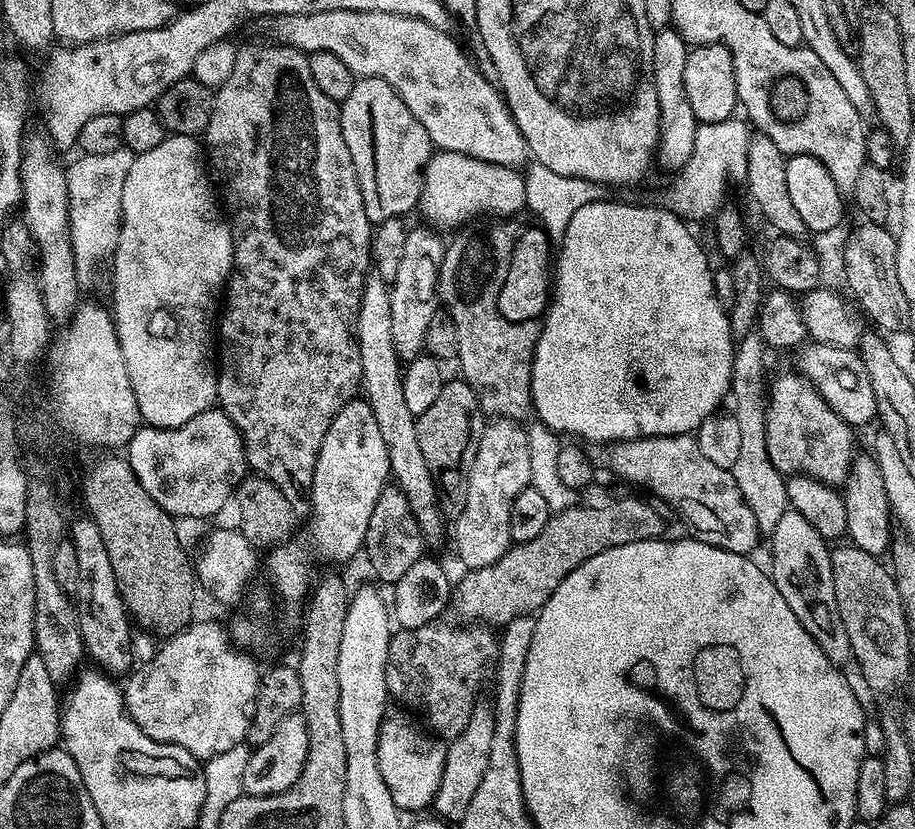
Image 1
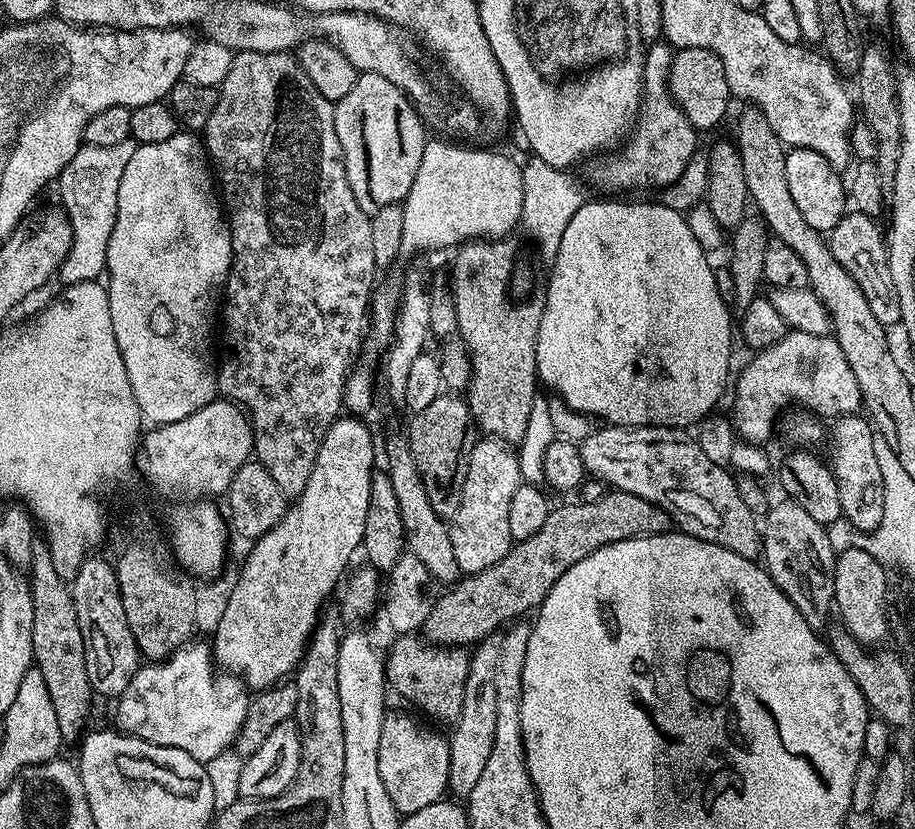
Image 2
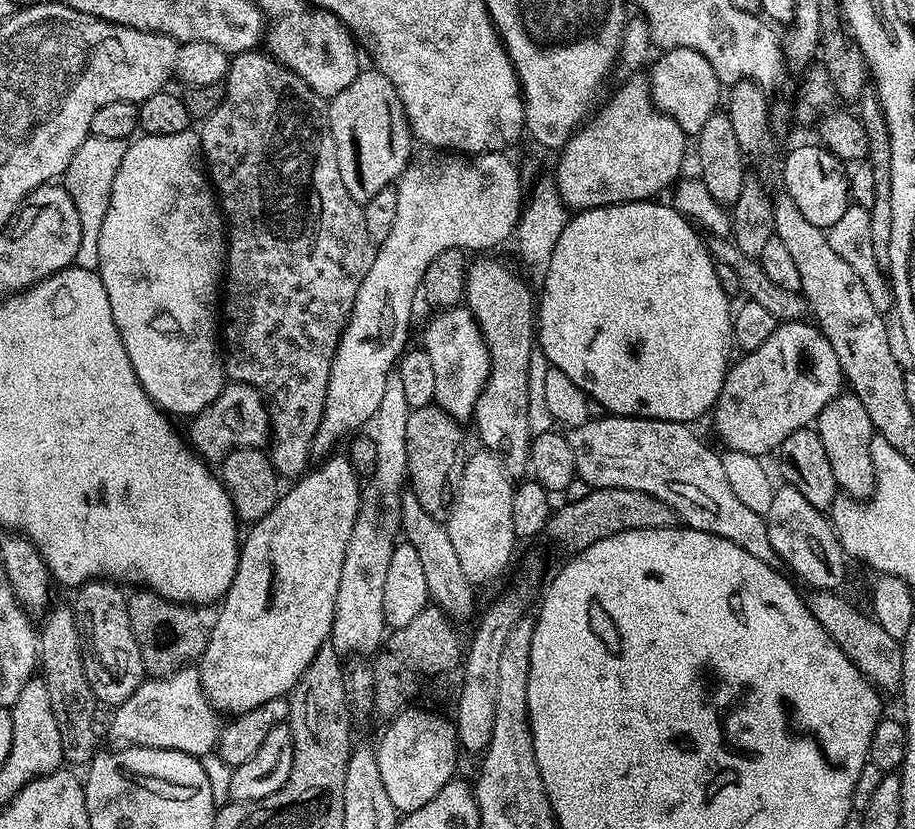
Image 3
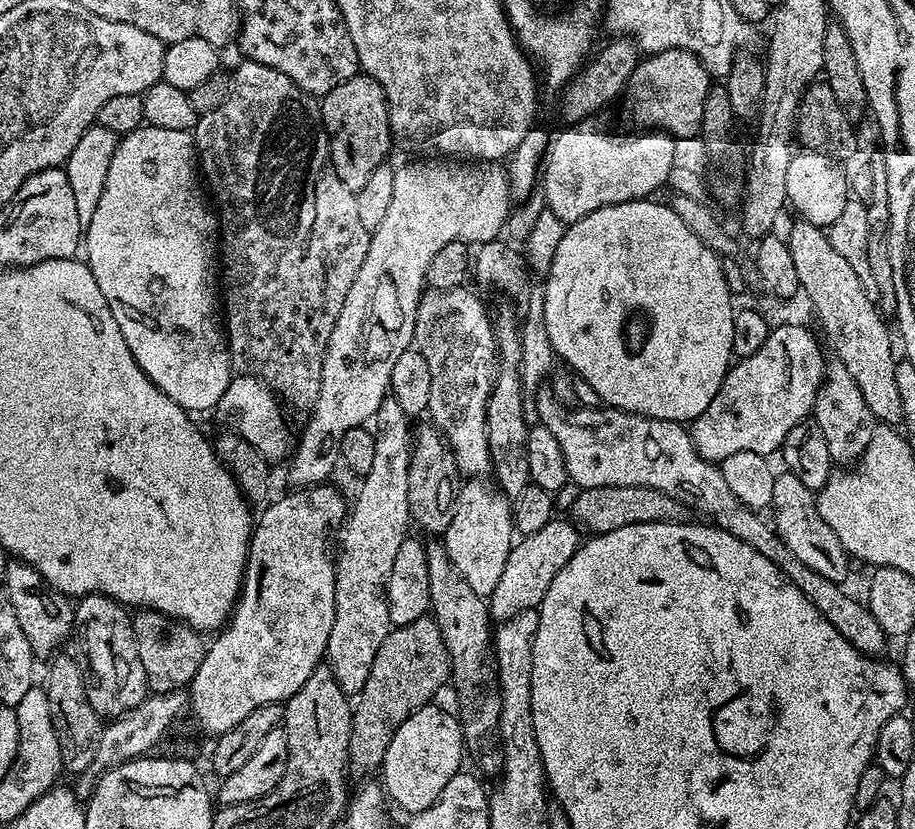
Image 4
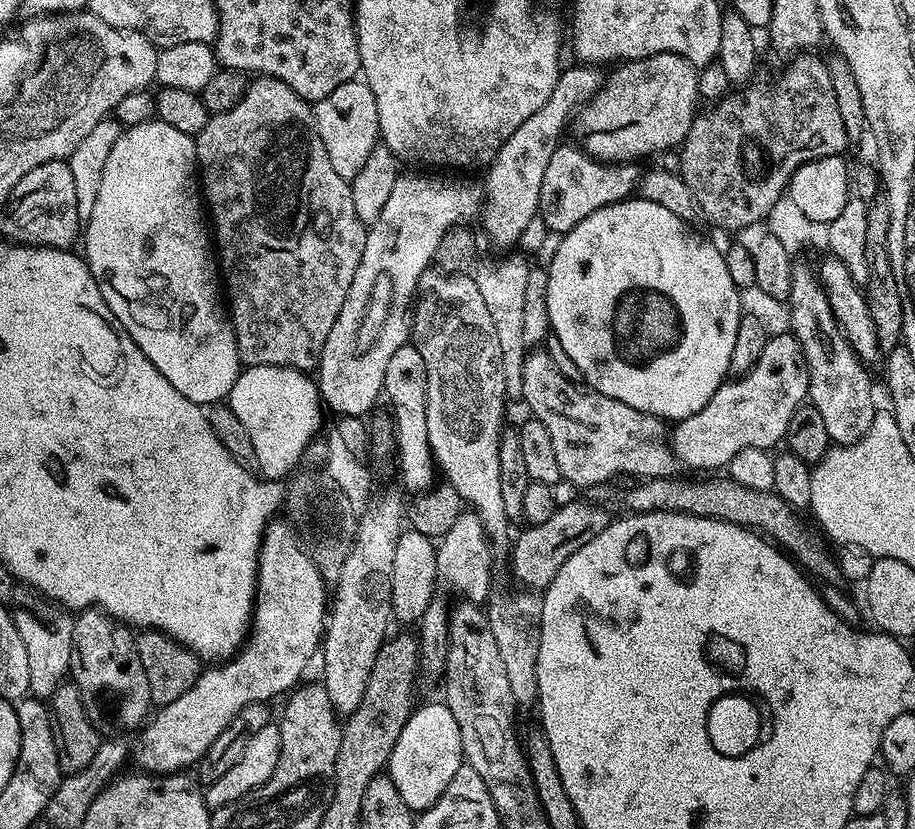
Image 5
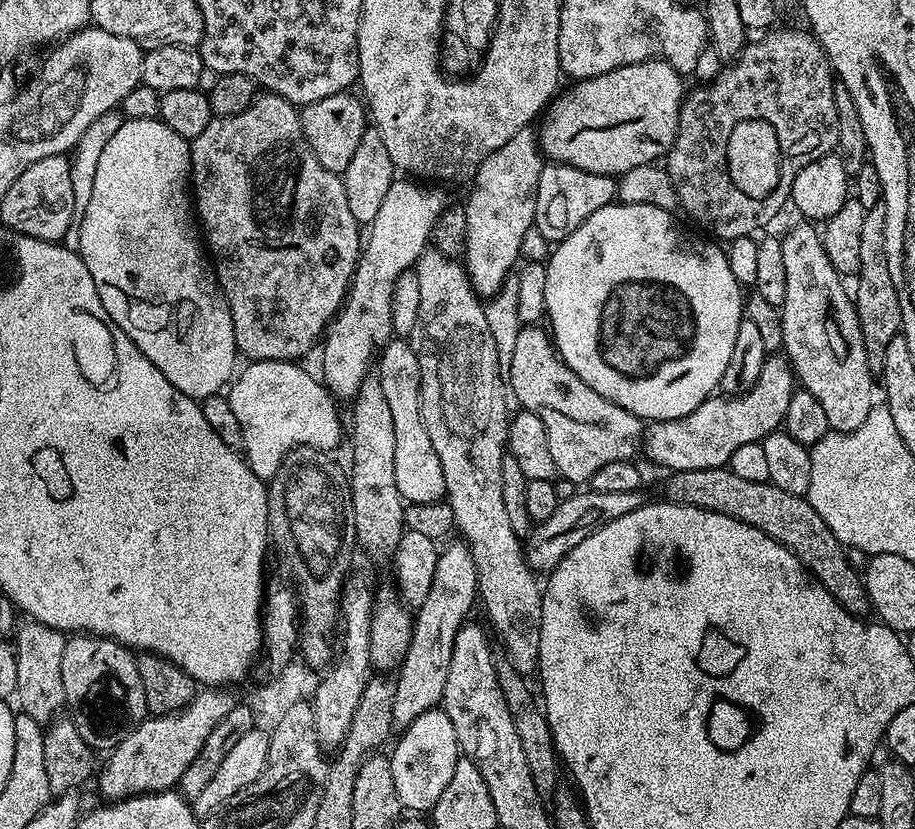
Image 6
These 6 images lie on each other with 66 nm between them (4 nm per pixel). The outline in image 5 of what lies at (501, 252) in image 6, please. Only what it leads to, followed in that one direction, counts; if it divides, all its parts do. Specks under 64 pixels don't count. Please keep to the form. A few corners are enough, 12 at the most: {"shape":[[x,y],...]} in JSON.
{"shape":[[597,65],[565,67],[487,165],[484,232],[511,244],[537,219],[542,177]]}

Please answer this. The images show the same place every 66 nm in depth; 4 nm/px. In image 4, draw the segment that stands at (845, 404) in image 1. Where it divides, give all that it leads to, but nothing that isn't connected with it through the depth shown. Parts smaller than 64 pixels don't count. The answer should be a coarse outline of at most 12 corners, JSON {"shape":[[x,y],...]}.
{"shape":[[775,325],[691,421],[702,458],[779,453],[825,375],[811,330]]}

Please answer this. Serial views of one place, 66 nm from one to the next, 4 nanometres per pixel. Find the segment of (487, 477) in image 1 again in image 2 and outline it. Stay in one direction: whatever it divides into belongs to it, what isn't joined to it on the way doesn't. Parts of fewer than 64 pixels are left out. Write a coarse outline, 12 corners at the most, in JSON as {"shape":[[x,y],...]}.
{"shape":[[477,439],[448,524],[461,573],[506,558],[517,449]]}

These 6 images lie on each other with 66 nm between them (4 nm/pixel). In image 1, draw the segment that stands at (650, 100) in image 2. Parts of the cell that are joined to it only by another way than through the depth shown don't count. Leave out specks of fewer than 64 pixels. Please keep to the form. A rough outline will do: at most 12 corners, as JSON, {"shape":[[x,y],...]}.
{"shape":[[675,28],[654,35],[660,107],[655,159],[679,170],[698,123],[682,82],[689,45]]}

